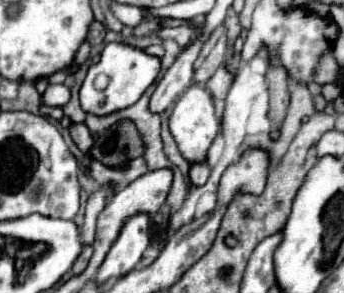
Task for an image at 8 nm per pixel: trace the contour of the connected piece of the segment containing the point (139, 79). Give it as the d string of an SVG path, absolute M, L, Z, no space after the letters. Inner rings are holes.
M108 43L102 51L100 61L96 65L90 65L90 69L88 69L88 75L86 75L82 89L80 89L80 105L86 113L98 115L98 117L126 109L142 97L142 93L148 89L150 83L154 83L158 73L160 73L160 59L158 57L152 57L152 55L144 53L142 49L126 47L122 43ZM96 77L108 77L108 83L104 89L98 89L94 85Z

